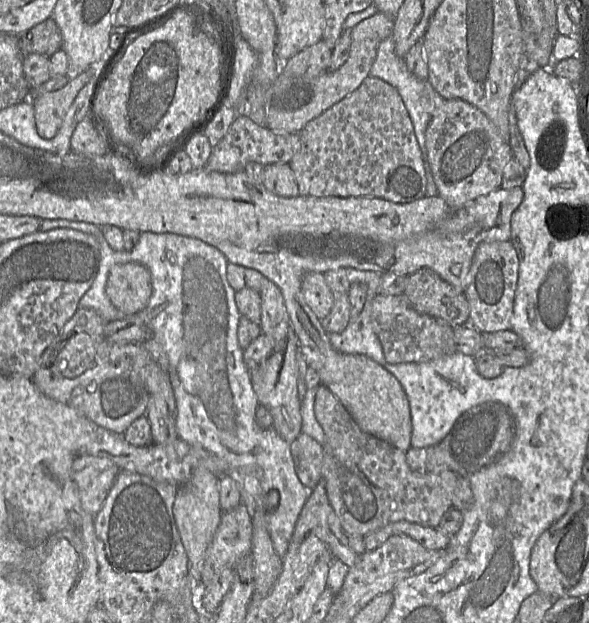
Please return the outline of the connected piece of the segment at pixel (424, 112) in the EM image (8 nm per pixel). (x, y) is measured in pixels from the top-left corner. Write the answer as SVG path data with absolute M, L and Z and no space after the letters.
M392 37L384 39L378 44L376 57L370 68L369 76L380 78L381 80L390 84L398 91L399 95L401 96L412 121L414 134L422 154L424 173L426 177L425 196L437 196L438 189L435 184L428 160L426 148L426 130L434 112L442 105L445 99L435 91L429 80L421 80L415 77L408 70L405 59L398 57L395 52L395 43Z

